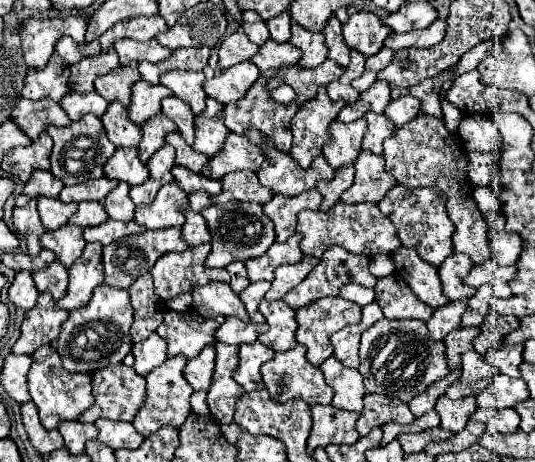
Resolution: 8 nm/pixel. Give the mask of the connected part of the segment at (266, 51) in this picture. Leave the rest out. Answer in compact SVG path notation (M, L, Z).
M267 39L265 45L259 47L259 53L255 57L251 57L251 63L255 63L259 67L259 73L265 75L267 71L279 71L291 65L299 63L299 49L293 47L291 43L277 43L273 39Z

